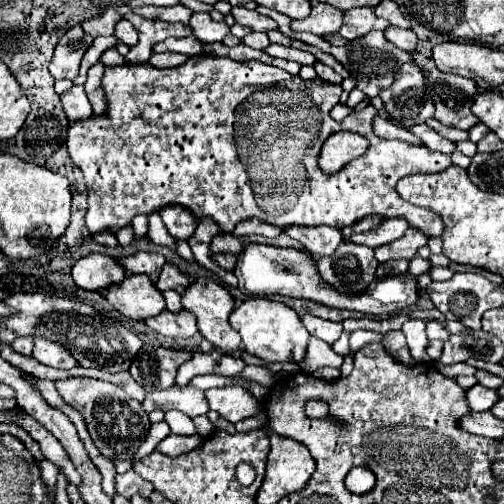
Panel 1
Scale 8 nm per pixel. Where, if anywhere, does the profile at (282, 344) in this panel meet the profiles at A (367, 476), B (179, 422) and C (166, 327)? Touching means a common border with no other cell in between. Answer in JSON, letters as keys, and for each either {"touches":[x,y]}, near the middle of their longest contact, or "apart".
{"A":"apart","B":"apart","C":"apart"}

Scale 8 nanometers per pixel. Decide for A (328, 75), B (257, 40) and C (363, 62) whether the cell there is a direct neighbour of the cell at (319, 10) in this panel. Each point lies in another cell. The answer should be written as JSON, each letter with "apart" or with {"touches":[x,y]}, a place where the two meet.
{"A":"apart","B":"apart","C":{"touches":[303,31]}}

